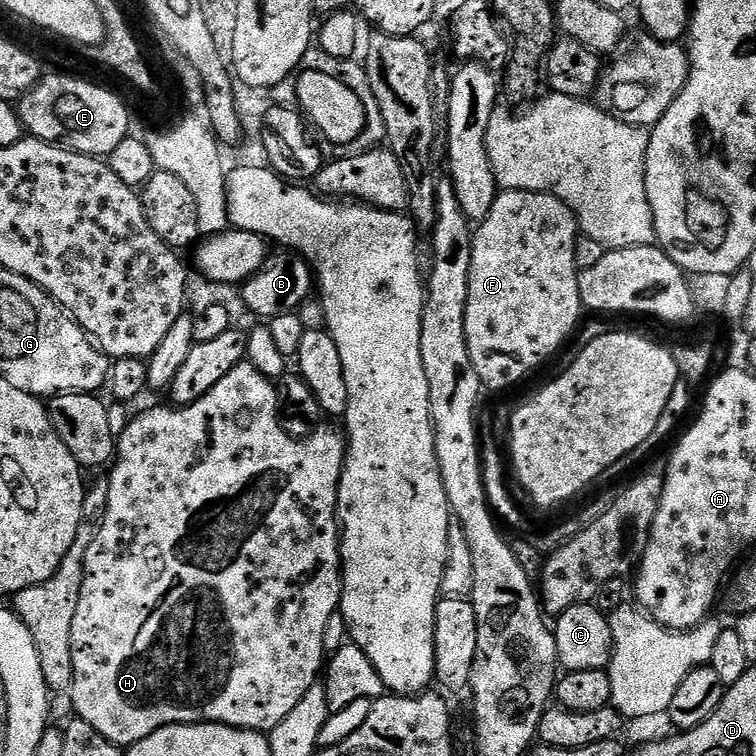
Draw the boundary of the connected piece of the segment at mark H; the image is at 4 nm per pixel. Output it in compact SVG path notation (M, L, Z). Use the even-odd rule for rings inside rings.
M247 362L234 366L234 370L230 370L230 374L226 374L226 378L222 378L222 382L218 382L218 386L214 386L214 390L202 394L202 398L198 398L198 402L167 407L148 408L145 412L138 413L125 426L124 432L122 428L116 442L116 455L110 468L112 476L107 477L108 501L106 502L104 519L99 521L90 542L90 550L86 550L84 555L82 594L78 594L78 610L74 614L74 626L70 626L70 650L74 658L74 678L72 679L70 697L72 696L72 708L76 711L73 713L79 719L90 722L90 726L94 726L94 730L98 730L98 734L110 738L110 742L121 746L131 746L142 742L142 738L146 738L157 732L159 728L165 728L171 724L225 724L231 728L245 728L251 732L268 734L278 726L278 722L282 722L282 718L286 718L286 714L290 714L290 710L294 710L294 706L298 706L298 702L302 702L306 690L310 690L310 686L314 686L318 682L318 677L326 664L324 646L326 622L330 622L330 618L337 615L340 606L340 585L342 583L340 537L342 533L340 521L336 518L336 503L338 502L338 486L344 469L346 440L341 433L339 436L334 429L327 428L327 426L321 426L303 438L286 434L286 430L280 425L280 393L277 385L273 381L267 380L255 366Z

